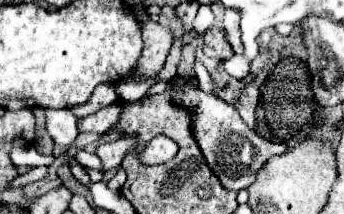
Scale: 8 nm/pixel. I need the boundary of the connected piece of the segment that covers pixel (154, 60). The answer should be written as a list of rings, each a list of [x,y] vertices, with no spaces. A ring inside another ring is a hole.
[[[141,20],[141,32],[143,32],[143,52],[135,64],[135,68],[123,76],[117,84],[121,82],[145,82],[145,80],[153,80],[157,78],[157,74],[161,72],[163,64],[165,64],[165,58],[167,58],[167,52],[173,44],[173,34],[153,22],[153,20]]]

